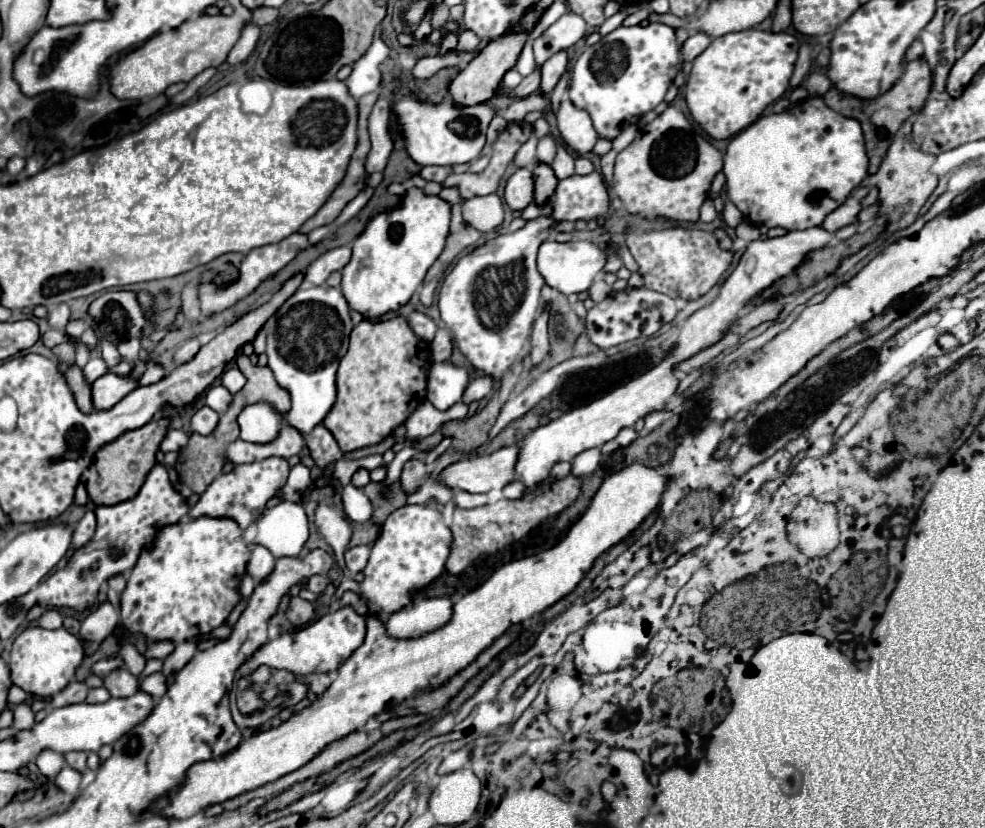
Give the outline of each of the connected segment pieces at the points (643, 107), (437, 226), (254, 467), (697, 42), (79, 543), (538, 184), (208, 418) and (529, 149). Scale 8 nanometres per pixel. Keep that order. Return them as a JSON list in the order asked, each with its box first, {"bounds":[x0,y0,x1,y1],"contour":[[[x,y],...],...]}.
[{"bounds":[569,23,681,141],"contour":[[[663,23],[619,27],[601,37],[575,61],[571,69],[569,99],[577,109],[585,109],[599,137],[613,141],[625,127],[637,123],[641,115],[653,111],[663,99],[681,69],[675,29]]]},{"bounds":[341,187,449,321],"contour":[[[411,187],[397,207],[373,217],[363,235],[353,241],[353,257],[341,271],[341,291],[349,307],[369,321],[389,311],[399,311],[423,283],[427,269],[441,255],[449,223],[449,203],[439,197],[427,197],[417,187]]]},{"bounds":[189,457,289,531],"contour":[[[269,457],[249,465],[237,465],[231,473],[221,475],[207,487],[197,505],[189,511],[189,519],[225,517],[237,521],[241,531],[247,531],[247,527],[261,517],[267,501],[273,499],[285,487],[287,475],[289,475],[289,463],[283,457]]]},{"bounds":[681,33,711,61],"contour":[[[693,33],[685,41],[685,45],[681,47],[681,59],[683,61],[693,61],[697,55],[701,55],[707,49],[709,43],[711,43],[709,35],[705,35],[705,33]]]},{"bounds":[71,511,95,549],"contour":[[[87,511],[87,513],[83,515],[83,519],[81,519],[81,521],[75,525],[75,529],[73,529],[71,547],[73,547],[73,549],[83,547],[83,545],[93,537],[93,533],[95,533],[95,515],[93,515],[93,511]]]},{"bounds":[533,163,559,207],"contour":[[[543,163],[533,167],[533,177],[535,177],[535,203],[539,207],[543,207],[553,197],[559,181],[557,181],[553,169],[549,165],[543,165]]]},{"bounds":[191,407,219,435],"contour":[[[201,407],[193,419],[191,419],[191,429],[193,433],[199,433],[199,435],[209,435],[213,433],[213,429],[217,427],[217,421],[219,421],[219,415],[209,409],[209,407]]]},{"bounds":[513,137,537,169],"contour":[[[531,137],[515,155],[513,159],[513,167],[521,169],[521,167],[529,167],[535,159],[535,145],[537,145],[537,137]]]}]

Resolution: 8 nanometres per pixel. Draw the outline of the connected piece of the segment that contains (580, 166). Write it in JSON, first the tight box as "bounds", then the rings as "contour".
{"bounds":[575,155,595,175],"contour":[[[581,155],[581,157],[575,159],[575,173],[577,173],[577,175],[589,175],[589,173],[593,173],[593,171],[595,171],[595,165],[591,163],[589,157]]]}

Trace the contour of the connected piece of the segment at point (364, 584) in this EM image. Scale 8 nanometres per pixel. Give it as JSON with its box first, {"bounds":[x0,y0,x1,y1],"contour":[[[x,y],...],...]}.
{"bounds":[335,505,451,617],"contour":[[[405,505],[393,511],[381,525],[381,533],[371,547],[369,563],[363,571],[365,579],[361,583],[342,578],[336,588],[335,599],[346,591],[361,595],[369,609],[381,617],[387,617],[403,607],[407,607],[415,593],[433,583],[443,571],[445,561],[451,553],[451,529],[443,523],[441,507],[437,505]]]}

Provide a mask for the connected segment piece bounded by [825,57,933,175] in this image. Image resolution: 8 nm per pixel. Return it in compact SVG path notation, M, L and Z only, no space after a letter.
M915 59L915 61L909 61L907 67L905 67L905 73L903 77L895 83L895 87L891 91L887 91L885 95L881 95L879 99L875 101L861 101L861 99L855 99L855 97L847 97L847 95L841 95L839 91L835 91L833 87L825 93L825 103L841 113L843 117L853 117L861 123L863 127L863 133L865 133L865 147L867 147L867 157L869 157L869 173L877 173L885 153L887 153L887 147L891 145L891 137L899 131L901 123L905 119L909 119L913 113L917 113L927 97L929 97L929 91L931 91L931 69L927 65L927 59Z

